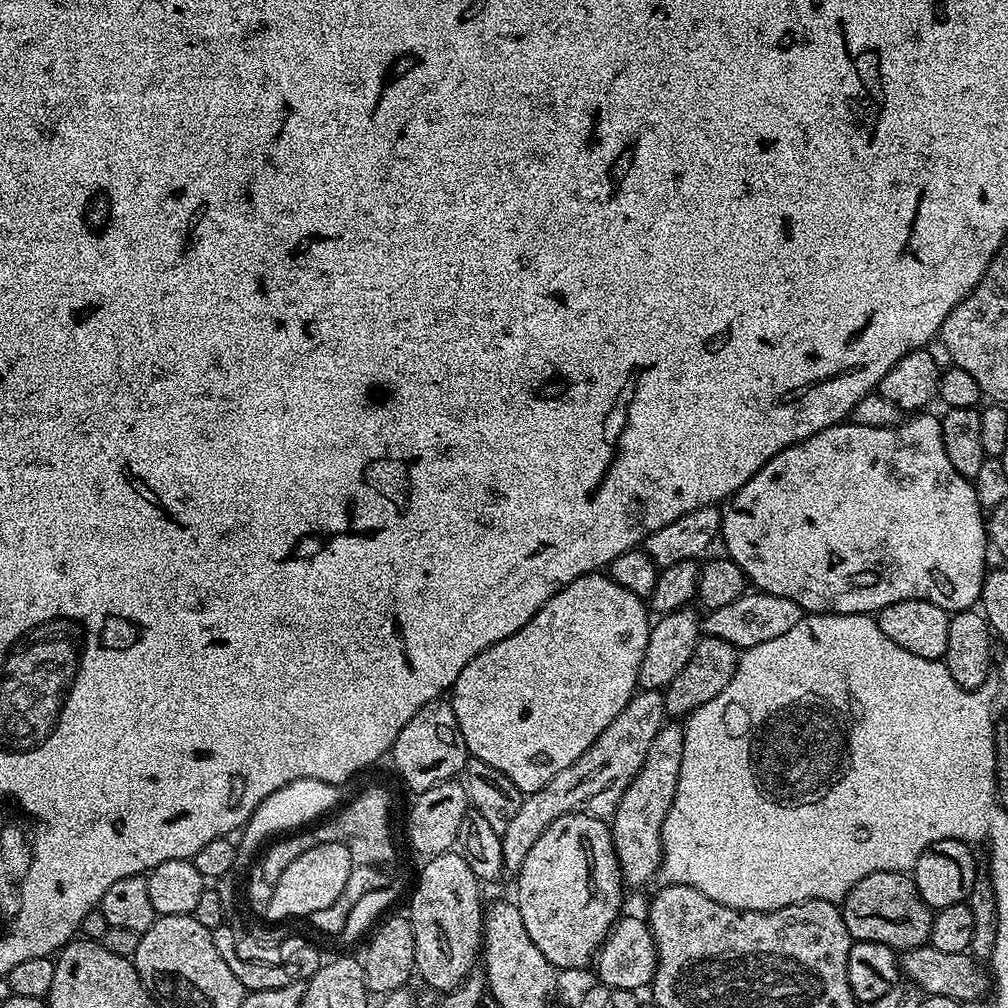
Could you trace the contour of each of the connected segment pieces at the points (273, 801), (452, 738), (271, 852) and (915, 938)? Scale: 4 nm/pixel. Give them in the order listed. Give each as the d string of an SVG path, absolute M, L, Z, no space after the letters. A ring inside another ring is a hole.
M306 778L295 779L294 782L287 783L268 795L241 831L242 838L238 840L236 850L236 868L242 870L246 867L270 837L305 827L331 813L341 803L341 790L337 784L330 784L322 779Z
M444 698L426 702L426 706L422 706L422 710L418 710L414 718L402 726L390 749L391 756L396 763L397 774L404 779L405 786L412 794L430 790L443 780L459 777L470 759L470 753L462 738L458 718L454 718L451 703Z
M368 788L361 796L354 797L348 805L346 804L331 818L325 819L307 830L300 830L295 834L273 839L263 849L264 861L260 864L261 873L259 875L265 881L274 882L278 878L282 878L282 870L286 870L286 866L290 866L290 862L294 862L294 858L298 858L298 854L306 854L306 850L310 850L310 846L338 842L342 846L346 846L346 850L350 850L352 867L356 869L356 872L350 870L352 884L356 884L356 888L368 888L368 864L384 864L384 860L388 860L388 856L398 856L398 846L392 841L392 824L388 821L388 815L391 814L392 808L388 805L387 794L380 788Z
M908 872L866 874L842 901L846 930L853 941L878 942L897 950L923 948L932 939L933 909L918 894L915 879Z

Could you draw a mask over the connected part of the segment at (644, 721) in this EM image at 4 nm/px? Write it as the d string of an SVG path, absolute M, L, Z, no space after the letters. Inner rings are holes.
M640 690L625 706L622 714L598 734L598 738L575 760L570 767L554 774L546 786L536 792L529 792L518 806L518 814L514 814L510 826L500 833L502 842L502 858L504 871L508 874L519 872L526 854L530 854L530 846L538 842L542 830L550 826L559 816L569 816L571 812L581 812L587 816L601 818L611 817L616 803L622 798L626 786L638 774L646 758L646 750L650 750L650 742L658 734L658 730L666 723L664 710L664 692L660 690Z

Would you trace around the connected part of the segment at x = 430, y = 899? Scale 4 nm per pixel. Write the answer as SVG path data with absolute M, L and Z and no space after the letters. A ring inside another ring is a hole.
M449 850L443 852L441 856L434 856L423 861L424 869L420 872L420 877L416 880L416 889L412 892L412 912L410 911L410 919L412 921L412 929L414 930L414 962L416 963L415 975L421 976L426 983L432 988L437 988L437 993L447 994L452 989L457 988L461 982L468 976L473 975L475 966L478 964L478 957L482 952L482 937L484 935L484 911L482 903L480 904L480 888L482 888L481 881L476 879L474 870L470 870L470 866L466 866L464 857L460 855L459 851Z

